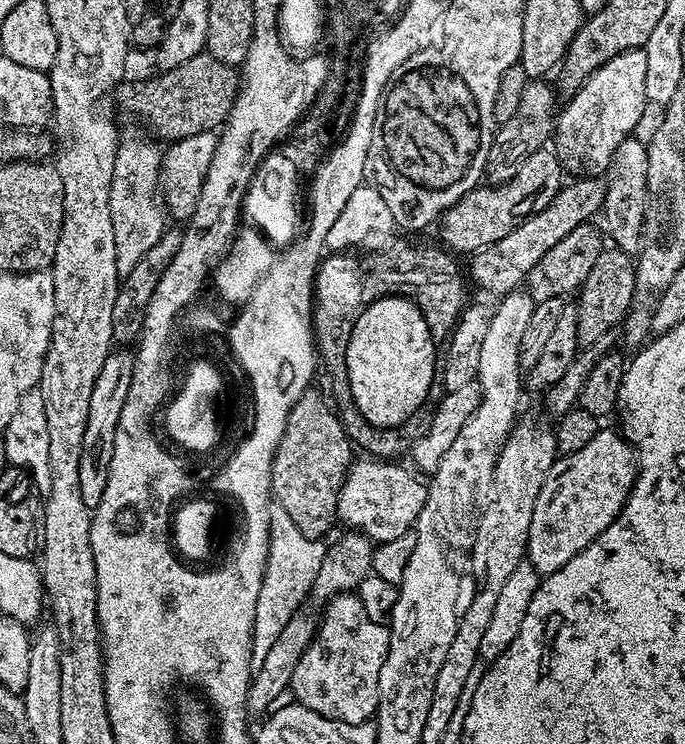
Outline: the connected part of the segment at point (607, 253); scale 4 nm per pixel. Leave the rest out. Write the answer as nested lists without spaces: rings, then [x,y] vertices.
[[[605,247],[604,252],[598,254],[598,262],[594,262],[590,274],[586,274],[586,282],[578,289],[579,296],[580,300],[575,303],[578,314],[578,342],[587,346],[613,331],[633,307],[632,299],[637,299],[638,296],[635,259],[620,248]]]

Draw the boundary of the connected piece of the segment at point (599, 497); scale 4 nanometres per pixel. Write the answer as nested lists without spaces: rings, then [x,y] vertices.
[[[598,430],[594,438],[590,438],[586,446],[582,446],[582,450],[556,459],[546,474],[546,482],[542,482],[542,490],[538,490],[538,502],[534,502],[534,518],[530,518],[528,535],[527,563],[532,564],[541,577],[546,577],[562,570],[562,566],[566,566],[566,562],[570,562],[574,554],[586,550],[586,546],[590,546],[590,542],[594,542],[594,538],[598,538],[598,534],[602,534],[602,530],[606,530],[606,526],[610,526],[610,522],[618,518],[632,494],[637,471],[638,460],[634,455],[633,445],[616,430]]]

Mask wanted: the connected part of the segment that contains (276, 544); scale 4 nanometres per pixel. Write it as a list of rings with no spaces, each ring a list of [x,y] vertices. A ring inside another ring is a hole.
[[[273,503],[268,509],[268,565],[264,571],[262,590],[256,607],[256,617],[252,627],[252,659],[258,662],[264,652],[282,634],[282,626],[290,622],[295,612],[301,611],[300,599],[307,597],[312,590],[318,570],[322,570],[326,544],[323,539],[311,540],[294,526],[290,514],[282,506]]]

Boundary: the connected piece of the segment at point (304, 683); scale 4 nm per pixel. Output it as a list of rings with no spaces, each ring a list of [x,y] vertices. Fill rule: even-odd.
[[[356,594],[335,596],[325,608],[312,645],[292,671],[291,695],[296,695],[295,703],[322,714],[322,718],[367,724],[375,717],[380,701],[378,674],[382,674],[382,662],[386,662],[388,653],[388,628],[366,614]]]

